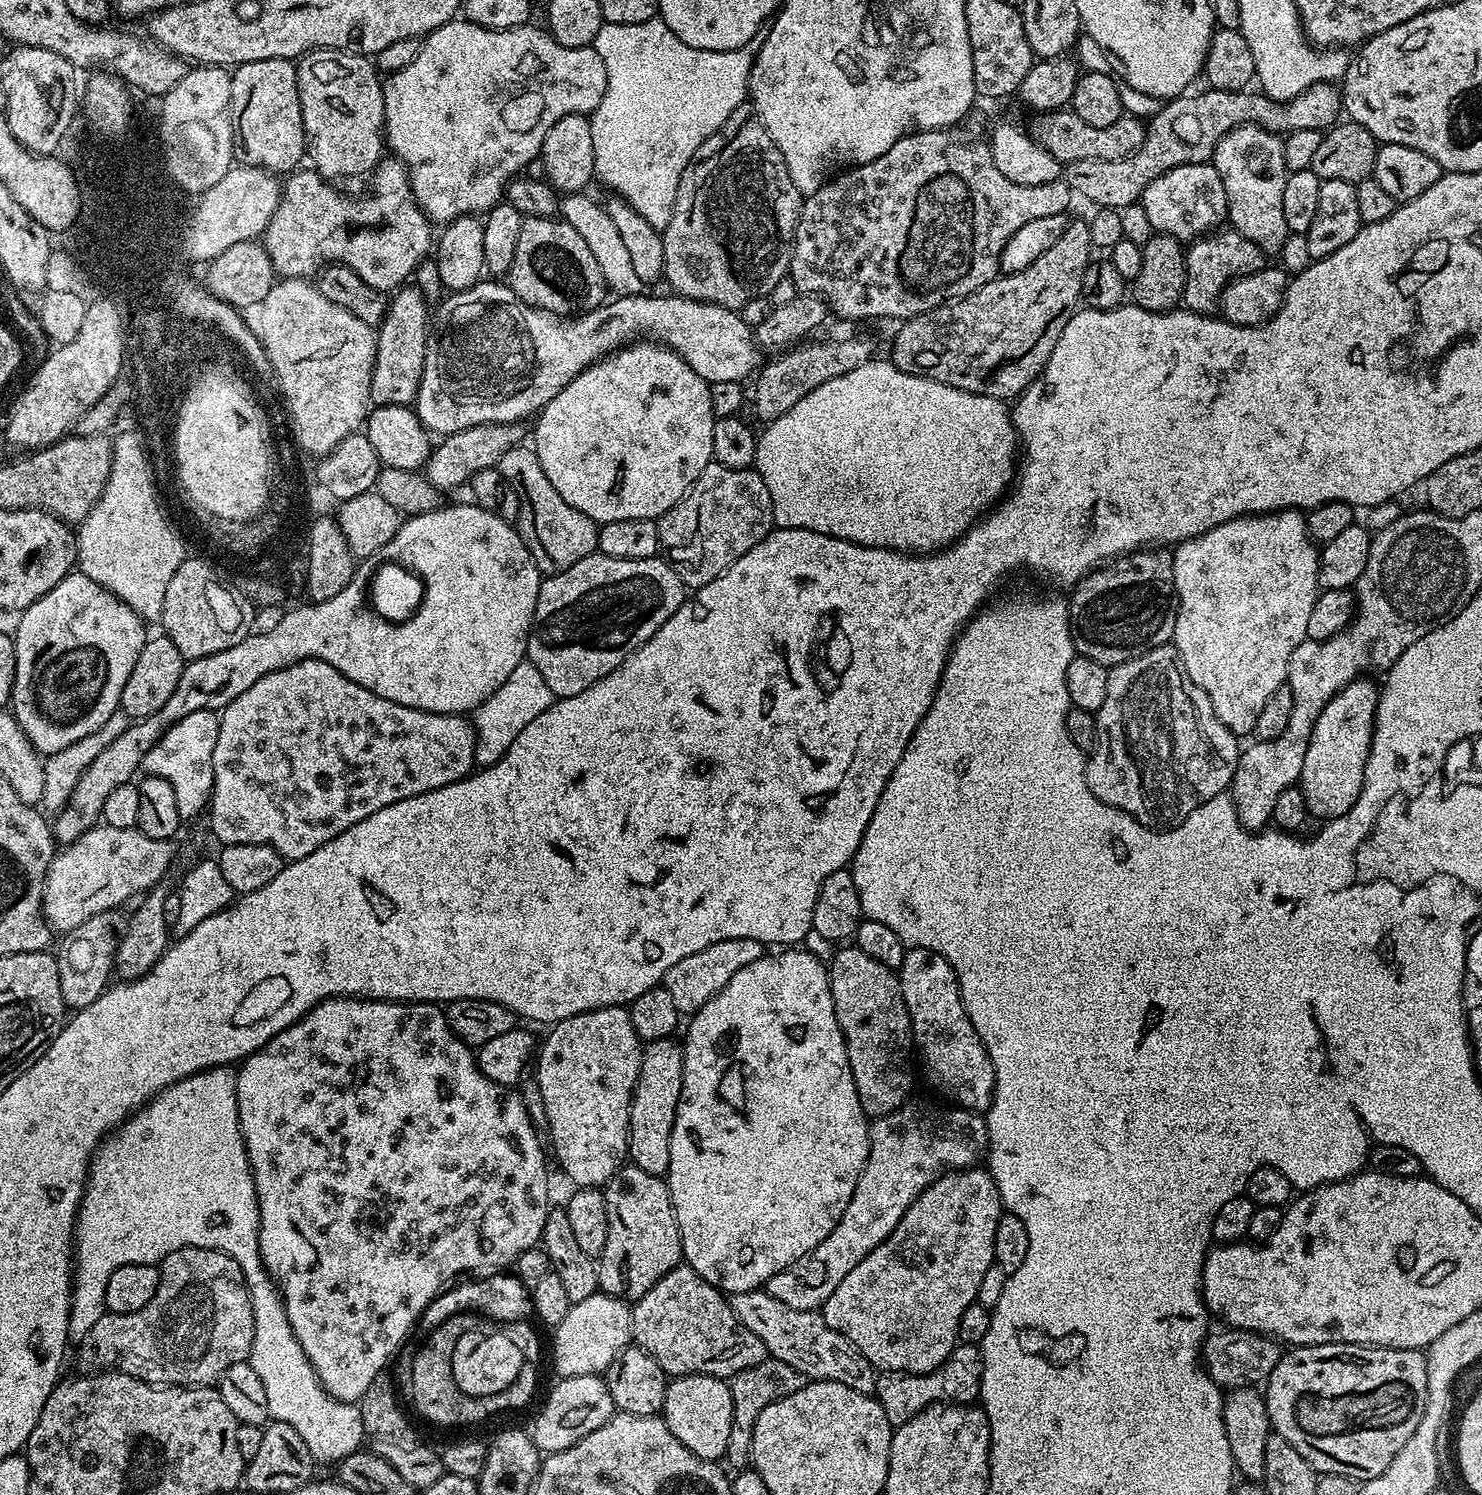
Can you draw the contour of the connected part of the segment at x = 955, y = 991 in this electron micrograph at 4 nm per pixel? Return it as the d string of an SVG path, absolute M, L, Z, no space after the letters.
M908 948L904 953L904 961L898 975L902 998L906 1002L906 1010L912 1023L912 1042L919 1059L920 1056L924 1059L924 1072L928 1075L929 1082L948 1099L945 1101L951 1102L955 1107L983 1113L992 1105L996 1075L990 1062L990 1054L984 1049L984 1043L978 1038L978 1030L974 1030L960 1000L960 979L956 977L950 962L945 956L929 948Z

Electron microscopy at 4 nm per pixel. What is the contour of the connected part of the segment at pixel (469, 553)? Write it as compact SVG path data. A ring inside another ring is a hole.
M475 502L468 504L452 504L441 506L427 512L421 516L407 517L401 523L400 529L394 534L394 538L390 538L390 542L386 542L388 554L384 554L387 560L404 560L404 564L412 564L412 560L416 560L416 568L420 568L420 572L424 572L424 576L428 576L428 584L422 589L424 601L419 601L416 611L416 620L412 620L412 624L404 623L404 628L392 628L391 622L386 622L382 618L378 618L378 614L372 612L371 607L366 603L366 593L370 588L372 573L377 571L373 566L371 558L368 556L361 559L355 565L350 582L342 590L338 590L338 594L334 594L334 598L326 598L315 602L304 602L301 608L292 608L273 628L268 628L265 632L259 630L253 631L242 642L238 642L238 646L230 646L230 650L218 650L218 654L210 654L206 658L198 658L197 660L189 660L185 663L182 670L182 678L178 678L178 686L174 686L174 694L170 694L170 698L166 701L166 706L162 706L162 710L158 710L154 714L150 714L145 720L138 720L129 723L126 730L122 730L122 734L118 734L118 738L114 738L114 742L110 742L110 746L106 746L106 750L102 750L102 754L98 754L98 758L94 758L94 762L90 764L86 771L82 774L82 778L78 780L78 786L74 786L74 794L70 794L68 804L61 810L55 813L54 816L54 836L61 845L73 844L79 836L86 834L86 830L90 830L101 819L100 811L106 802L106 797L110 794L110 790L115 790L117 786L129 783L133 779L136 768L143 765L146 754L152 747L155 746L158 738L172 725L186 716L186 714L194 714L198 710L223 710L230 702L234 702L234 698L238 698L238 694L250 690L250 686L254 686L254 682L258 682L258 678L262 678L266 674L270 674L274 670L282 670L294 666L303 660L321 660L330 666L334 666L334 670L338 670L346 678L350 678L350 682L358 682L358 686L362 686L366 690L370 690L374 694L378 694L382 698L386 698L390 702L398 702L402 706L410 706L417 708L423 712L447 712L449 714L468 714L482 702L486 702L486 698L490 698L490 694L494 694L494 690L498 690L498 686L502 686L502 682L506 682L506 678L510 678L510 674L514 670L514 666L518 666L526 658L528 650L528 633L532 631L532 615L536 609L536 599L538 598L538 590L542 573L537 568L534 558L530 554L530 550L524 545L524 539L521 538L519 531L509 521L497 514L495 511L488 511L480 508Z

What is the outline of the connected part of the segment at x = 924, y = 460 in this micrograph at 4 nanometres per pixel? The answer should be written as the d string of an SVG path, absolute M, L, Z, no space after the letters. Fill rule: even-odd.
M873 358L865 362L862 366L858 366L854 370L850 370L846 374L840 376L844 379L844 388L836 388L836 396L812 396L806 394L806 398L802 398L798 402L794 402L794 406L790 406L790 410L786 410L788 420L778 418L780 424L780 434L772 431L772 436L768 436L761 431L758 436L758 463L755 465L754 471L760 475L762 482L766 482L766 490L770 490L770 502L772 503L772 523L776 528L805 528L806 530L814 530L821 532L827 536L833 536L839 540L849 540L851 544L861 544L867 548L890 548L894 552L906 552L909 554L931 554L939 552L953 544L981 519L982 514L987 513L1009 491L1010 485L1013 483L1014 477L1018 471L1018 433L1016 427L1012 425L1012 414L1009 405L998 398L990 398L982 394L974 394L973 392L963 392L954 386L946 386L942 382L934 382L925 376L915 376L914 374L906 374L902 370L898 370L898 366L894 366L891 359Z

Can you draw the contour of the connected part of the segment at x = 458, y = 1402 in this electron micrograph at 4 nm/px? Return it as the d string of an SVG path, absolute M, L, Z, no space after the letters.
M450 1314L442 1320L429 1334L428 1341L415 1349L414 1398L410 1402L411 1407L416 1407L416 1412L422 1419L429 1420L432 1424L441 1424L444 1428L460 1428L463 1424L483 1425L484 1412L492 1413L492 1408L501 1408L503 1413L507 1413L504 1404L508 1404L512 1396L471 1396L458 1390L458 1382L454 1382L452 1359L458 1338L462 1338L462 1334L466 1334L469 1329L468 1320L454 1320Z

